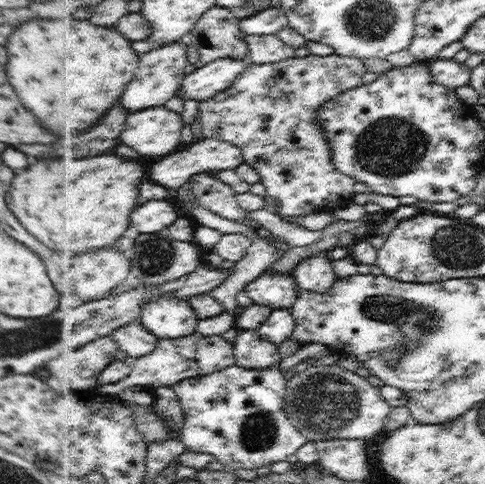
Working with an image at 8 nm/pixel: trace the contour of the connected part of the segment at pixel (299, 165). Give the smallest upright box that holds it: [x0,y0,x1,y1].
[199,54,367,221]

